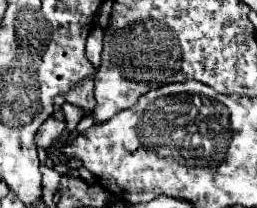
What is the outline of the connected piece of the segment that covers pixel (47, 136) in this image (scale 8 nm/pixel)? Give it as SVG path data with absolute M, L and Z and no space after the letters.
M51 115L51 117L47 117L47 121L43 121L43 125L39 127L39 131L37 131L37 135L35 135L35 145L41 147L41 149L47 149L47 147L51 147L51 145L61 137L63 131L65 131L65 123L59 121L59 119L55 119L55 117Z

